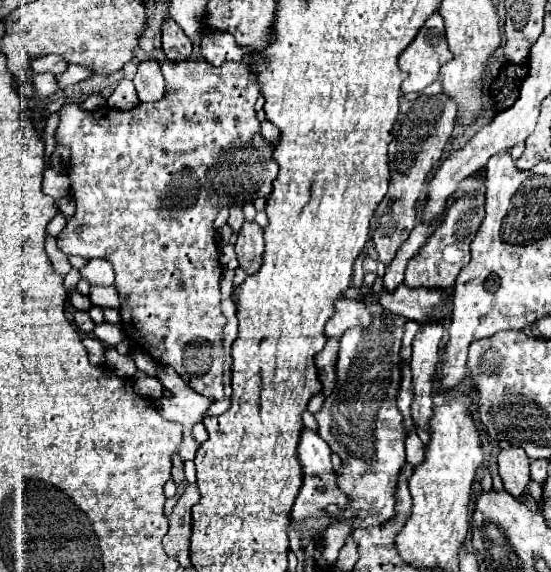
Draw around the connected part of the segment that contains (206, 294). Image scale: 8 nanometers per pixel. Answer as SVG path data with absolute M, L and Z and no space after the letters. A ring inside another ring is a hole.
M170 59L160 63L160 71L165 80L166 94L156 103L140 103L130 111L118 111L118 109L108 109L100 107L94 111L82 109L80 103L68 103L64 105L60 113L60 123L56 127L56 141L64 147L70 149L70 159L66 163L66 173L70 177L70 193L76 203L74 215L66 221L66 227L58 235L58 247L64 255L80 255L86 259L102 257L110 259L116 271L116 281L114 287L120 293L120 317L122 325L128 331L128 337L146 351L154 361L174 367L174 371L182 377L190 389L198 391L200 395L206 395L212 401L222 401L224 399L224 387L222 387L222 361L224 361L224 347L222 347L222 329L226 325L226 317L220 311L220 275L222 267L218 261L218 245L216 245L216 231L212 227L218 211L222 207L230 207L236 197L238 199L250 199L254 203L258 197L268 197L272 191L272 183L278 175L278 165L272 159L274 143L264 139L260 133L260 121L256 119L254 103L260 97L260 87L258 87L258 77L246 63L224 63L220 67L210 65L208 61L182 61L174 63ZM174 197L180 197L180 207L174 205Z

